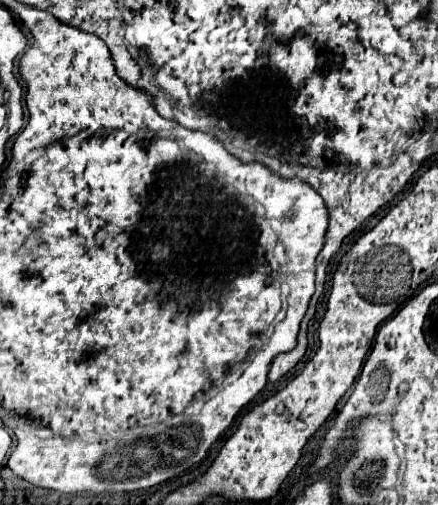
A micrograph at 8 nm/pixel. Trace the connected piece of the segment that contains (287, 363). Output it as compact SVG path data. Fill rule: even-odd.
M301 332L301 334L299 334L299 344L297 344L297 348L291 350L291 352L279 354L279 356L273 360L271 370L269 370L269 382L275 382L275 380L279 380L281 376L285 376L285 374L303 358L305 350L307 350L307 334Z

